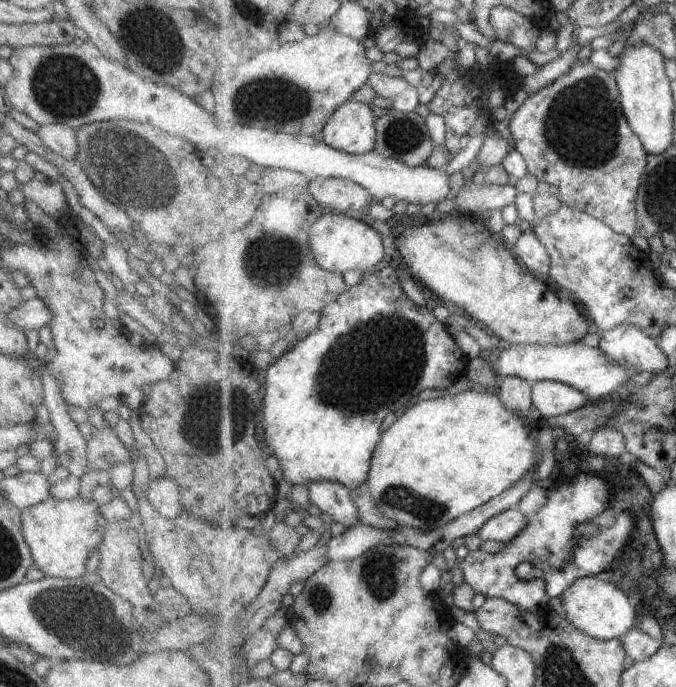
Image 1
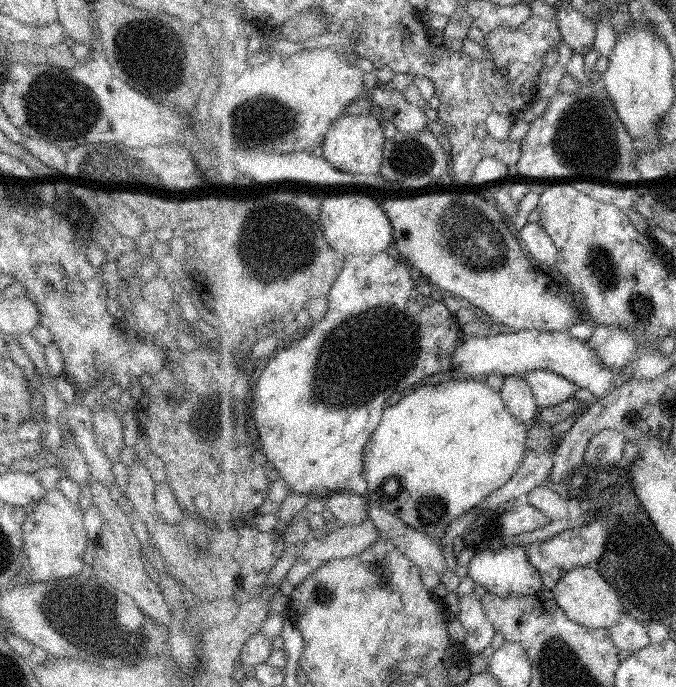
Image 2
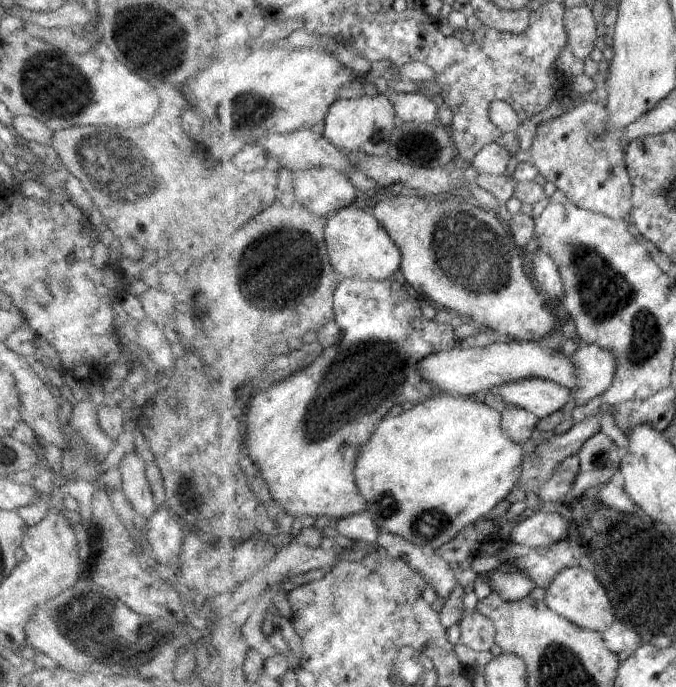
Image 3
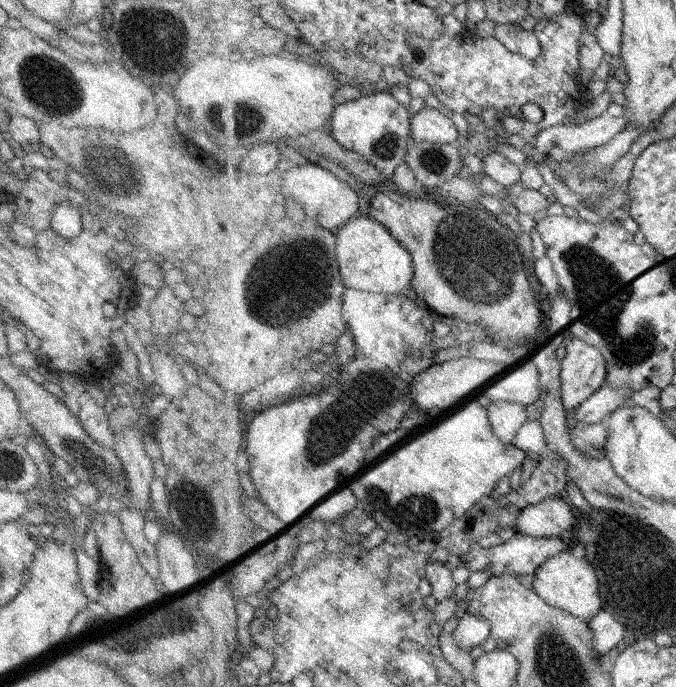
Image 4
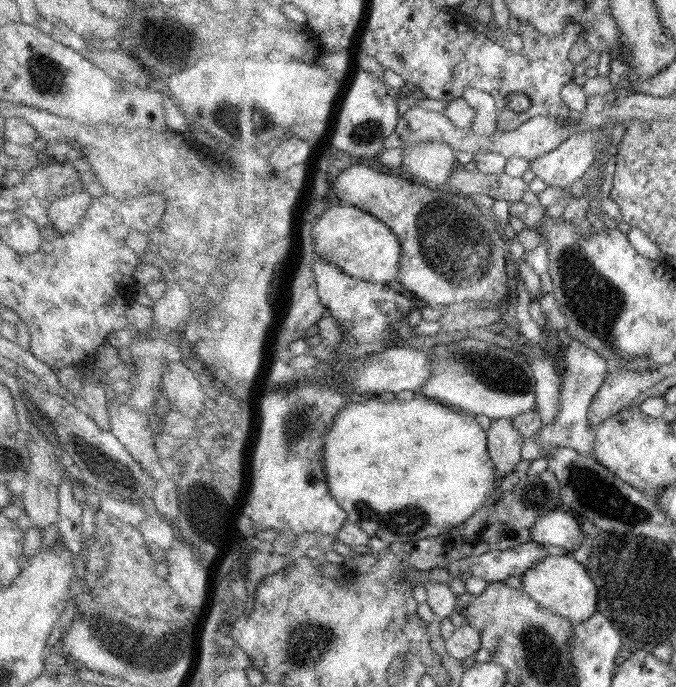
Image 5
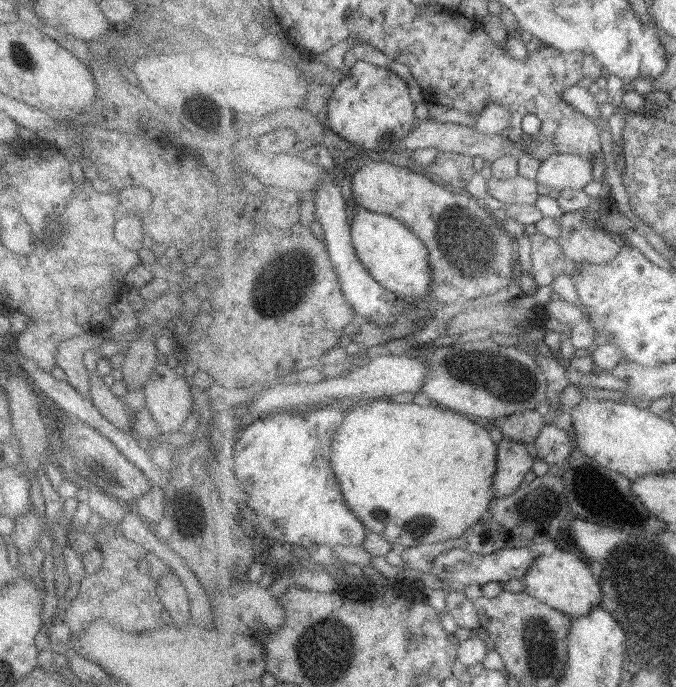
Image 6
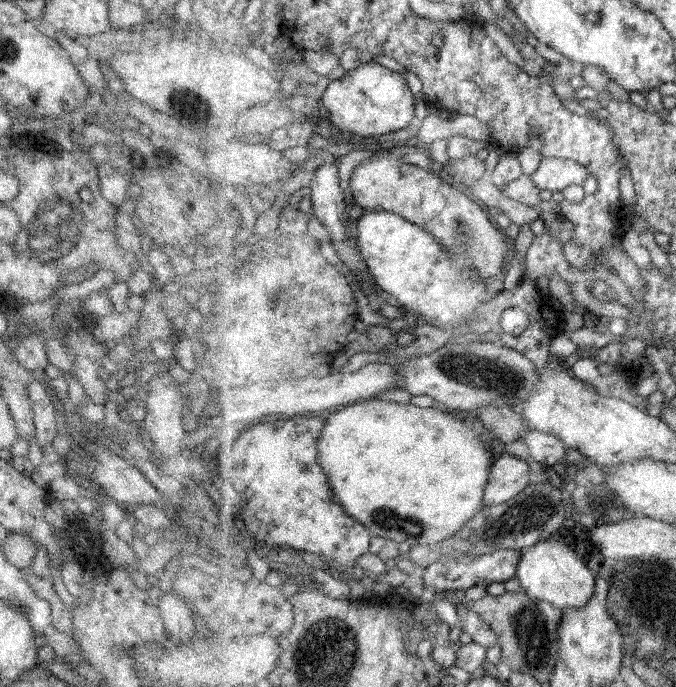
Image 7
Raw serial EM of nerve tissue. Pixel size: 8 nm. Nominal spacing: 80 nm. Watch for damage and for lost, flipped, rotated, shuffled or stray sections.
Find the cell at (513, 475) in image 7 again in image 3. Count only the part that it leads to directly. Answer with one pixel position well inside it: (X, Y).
(520, 425)

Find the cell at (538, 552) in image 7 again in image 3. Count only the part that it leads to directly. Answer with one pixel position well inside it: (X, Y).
(578, 595)

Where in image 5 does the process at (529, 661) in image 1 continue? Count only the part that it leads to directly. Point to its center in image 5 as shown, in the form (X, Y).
(483, 682)

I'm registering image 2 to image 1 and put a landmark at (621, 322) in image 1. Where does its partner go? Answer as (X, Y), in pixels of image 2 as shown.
(621, 309)

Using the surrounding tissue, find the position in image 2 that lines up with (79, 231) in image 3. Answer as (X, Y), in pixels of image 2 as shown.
(79, 219)

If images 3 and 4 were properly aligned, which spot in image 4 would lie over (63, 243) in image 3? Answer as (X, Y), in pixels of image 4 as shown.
(66, 248)

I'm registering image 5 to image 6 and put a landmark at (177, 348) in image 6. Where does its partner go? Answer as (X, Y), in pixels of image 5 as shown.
(191, 352)

